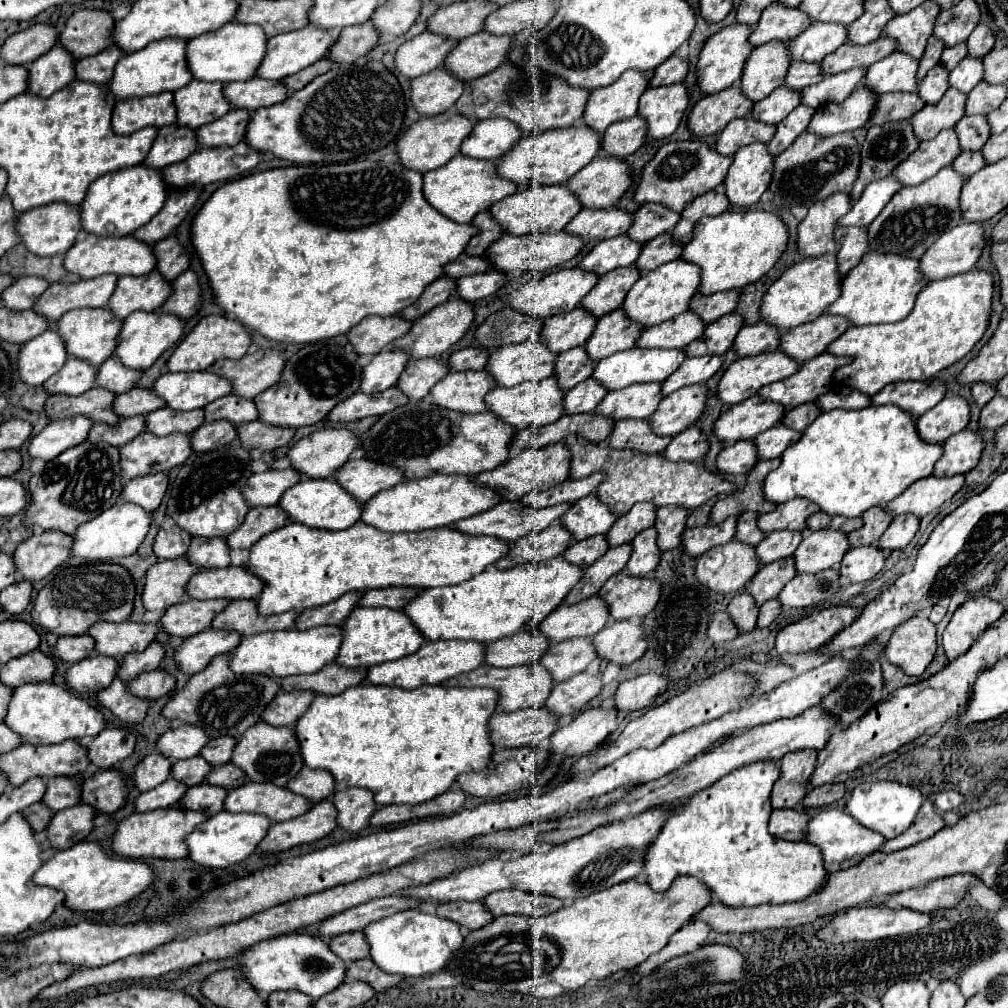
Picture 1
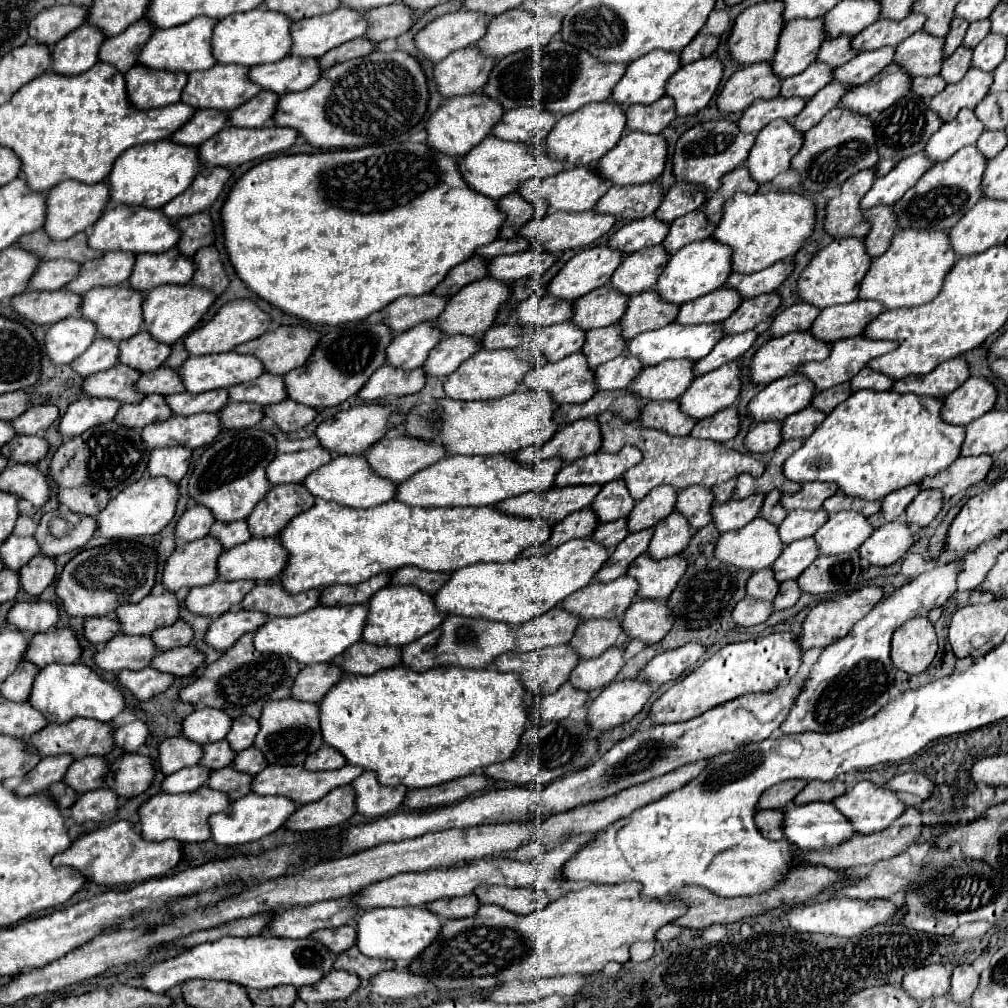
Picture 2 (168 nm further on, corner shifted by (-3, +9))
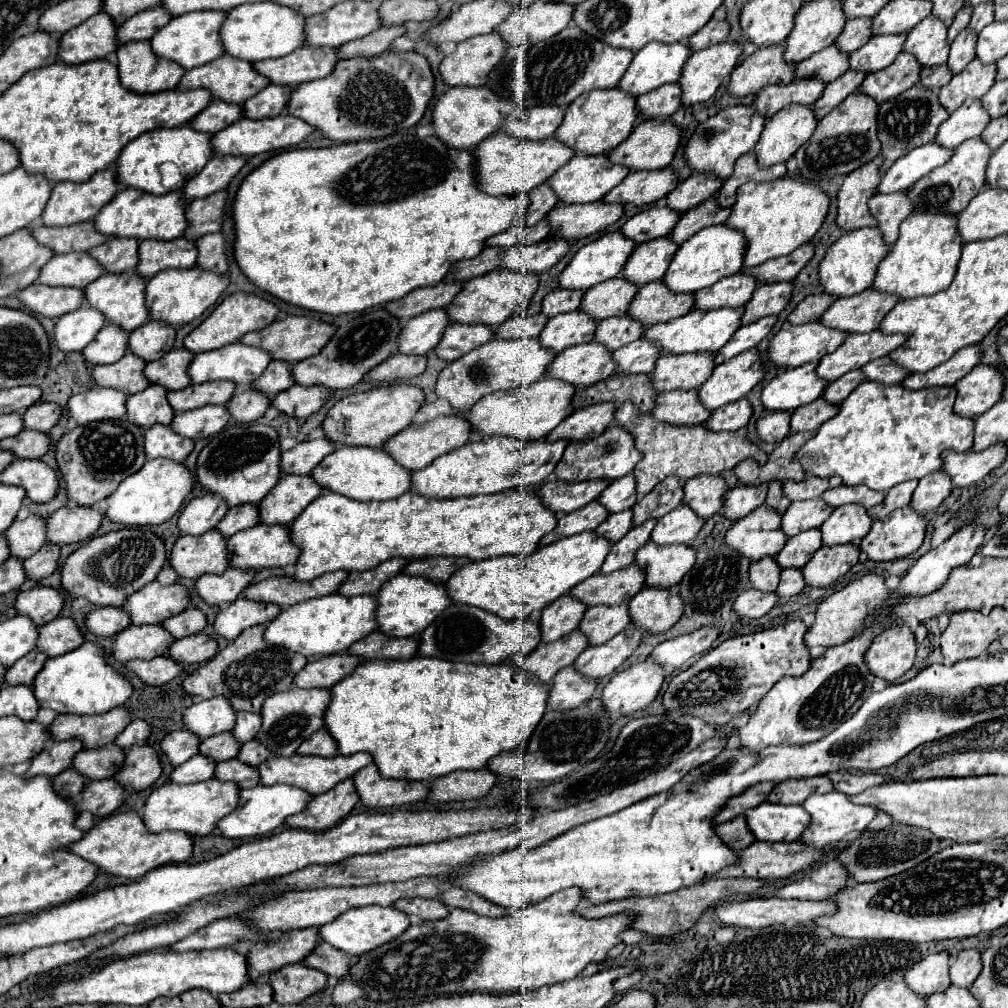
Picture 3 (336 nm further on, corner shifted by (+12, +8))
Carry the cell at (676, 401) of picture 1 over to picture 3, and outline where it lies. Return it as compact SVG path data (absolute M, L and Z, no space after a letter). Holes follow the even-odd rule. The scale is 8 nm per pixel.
M758 349L740 353L738 357L720 363L712 377L698 389L700 401L708 409L718 409L746 397L762 379L766 367Z

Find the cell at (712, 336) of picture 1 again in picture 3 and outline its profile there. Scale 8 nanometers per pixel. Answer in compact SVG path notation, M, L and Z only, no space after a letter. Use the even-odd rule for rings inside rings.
M780 281L780 283L764 283L760 285L752 299L746 303L746 313L744 313L744 323L752 323L760 317L768 315L778 315L792 297L794 285L790 281Z

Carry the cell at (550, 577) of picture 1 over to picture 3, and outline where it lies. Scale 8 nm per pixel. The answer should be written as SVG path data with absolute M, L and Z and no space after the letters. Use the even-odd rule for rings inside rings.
M584 531L544 545L528 557L504 555L468 563L448 579L446 589L454 603L474 605L504 619L528 619L560 595L570 593L580 581L598 573L610 547L612 541L596 535L596 531Z

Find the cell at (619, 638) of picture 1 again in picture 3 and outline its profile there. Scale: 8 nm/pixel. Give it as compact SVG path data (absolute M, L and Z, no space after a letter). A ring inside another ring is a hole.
M644 587L630 603L632 625L652 633L668 631L684 613L684 601L676 587L658 589Z

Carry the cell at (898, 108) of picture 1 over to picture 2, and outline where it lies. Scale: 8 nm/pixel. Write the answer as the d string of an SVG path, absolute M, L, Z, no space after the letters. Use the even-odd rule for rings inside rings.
M931 76L931 78L913 78L911 80L911 92L917 94L919 98L933 98L935 94L939 94L947 84L939 78L939 76Z

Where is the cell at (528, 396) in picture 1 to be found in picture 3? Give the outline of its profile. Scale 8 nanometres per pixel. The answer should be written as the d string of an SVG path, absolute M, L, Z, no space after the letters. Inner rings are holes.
M592 341L568 347L562 353L558 353L554 363L548 367L546 375L584 389L608 379L614 371L616 363L612 359L612 351L602 347L602 343Z

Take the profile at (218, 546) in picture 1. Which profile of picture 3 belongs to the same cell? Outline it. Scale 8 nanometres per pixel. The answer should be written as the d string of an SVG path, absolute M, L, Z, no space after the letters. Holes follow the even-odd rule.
M244 503L244 505L232 507L232 509L228 511L228 515L218 523L216 529L218 529L224 537L230 537L230 535L236 533L236 531L242 531L242 529L248 529L248 527L258 525L258 521L260 521L258 505L254 505L254 503Z

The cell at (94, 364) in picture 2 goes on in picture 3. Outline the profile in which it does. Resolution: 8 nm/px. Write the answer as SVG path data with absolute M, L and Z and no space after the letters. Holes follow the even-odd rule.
M108 323L100 335L96 335L96 339L84 347L84 357L90 363L96 365L104 365L104 363L116 363L118 359L124 357L124 353L128 351L128 331L124 331L122 327Z

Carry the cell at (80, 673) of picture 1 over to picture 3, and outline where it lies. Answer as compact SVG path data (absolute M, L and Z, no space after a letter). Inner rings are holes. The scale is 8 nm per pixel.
M130 625L114 639L114 657L120 663L132 659L154 659L166 655L172 645L172 635L160 625Z

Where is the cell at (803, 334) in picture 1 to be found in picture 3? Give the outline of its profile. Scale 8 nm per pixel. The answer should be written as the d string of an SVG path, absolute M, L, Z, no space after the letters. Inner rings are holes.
M870 289L852 297L836 299L820 321L824 325L830 325L832 329L840 329L846 333L870 333L880 327L882 319L888 315L888 311L894 309L898 301L900 297L892 293Z

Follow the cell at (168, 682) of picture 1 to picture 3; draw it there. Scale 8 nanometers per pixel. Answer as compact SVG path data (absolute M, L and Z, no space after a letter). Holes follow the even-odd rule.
M196 633L176 639L168 651L168 657L174 657L178 663L192 665L192 663L204 663L212 659L216 653L218 653L216 639L208 637L206 633Z

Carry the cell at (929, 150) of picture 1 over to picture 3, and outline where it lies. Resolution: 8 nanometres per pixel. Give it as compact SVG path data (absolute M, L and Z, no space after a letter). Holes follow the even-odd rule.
M968 99L940 125L936 143L956 149L962 141L978 137L990 123L990 113L982 107L980 99Z

